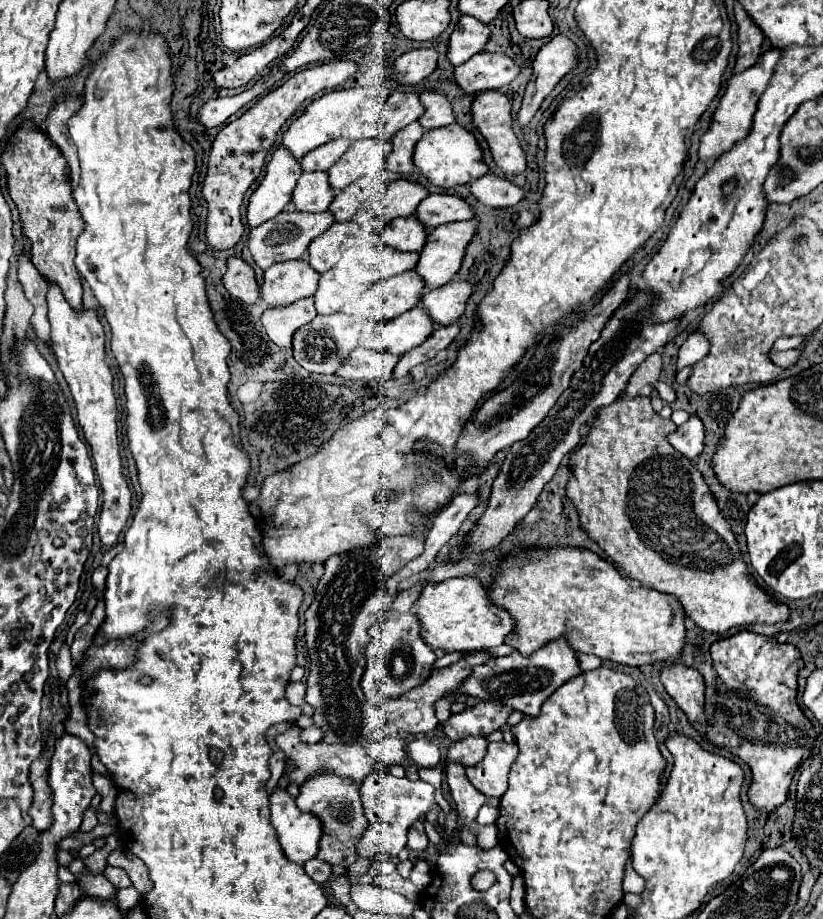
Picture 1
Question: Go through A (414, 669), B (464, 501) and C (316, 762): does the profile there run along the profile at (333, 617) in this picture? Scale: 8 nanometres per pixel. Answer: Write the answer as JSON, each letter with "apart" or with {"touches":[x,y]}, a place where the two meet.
{"A":{"touches":[365,663]},"B":{"touches":[404,565]},"C":{"touches":[339,743]}}

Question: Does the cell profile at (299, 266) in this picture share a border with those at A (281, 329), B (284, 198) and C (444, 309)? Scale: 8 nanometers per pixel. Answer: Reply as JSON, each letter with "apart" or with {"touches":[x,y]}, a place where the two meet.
{"A":{"touches":[290,303]},"B":"apart","C":"apart"}

